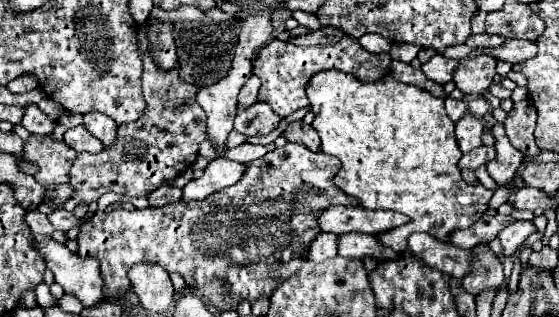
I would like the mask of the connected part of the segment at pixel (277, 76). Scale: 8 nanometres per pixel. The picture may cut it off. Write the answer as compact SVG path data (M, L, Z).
M274 38L272 42L268 42L266 46L262 46L256 52L256 56L252 60L252 72L262 82L258 100L270 104L272 110L280 118L286 118L292 112L308 106L304 88L312 74L316 74L320 70L328 70L328 68L338 68L364 82L370 82L370 80L376 80L376 78L382 78L384 74L388 74L390 62L392 62L390 54L370 54L354 38L342 38L334 46L332 44L330 46L294 46L292 42L282 42L282 40Z

